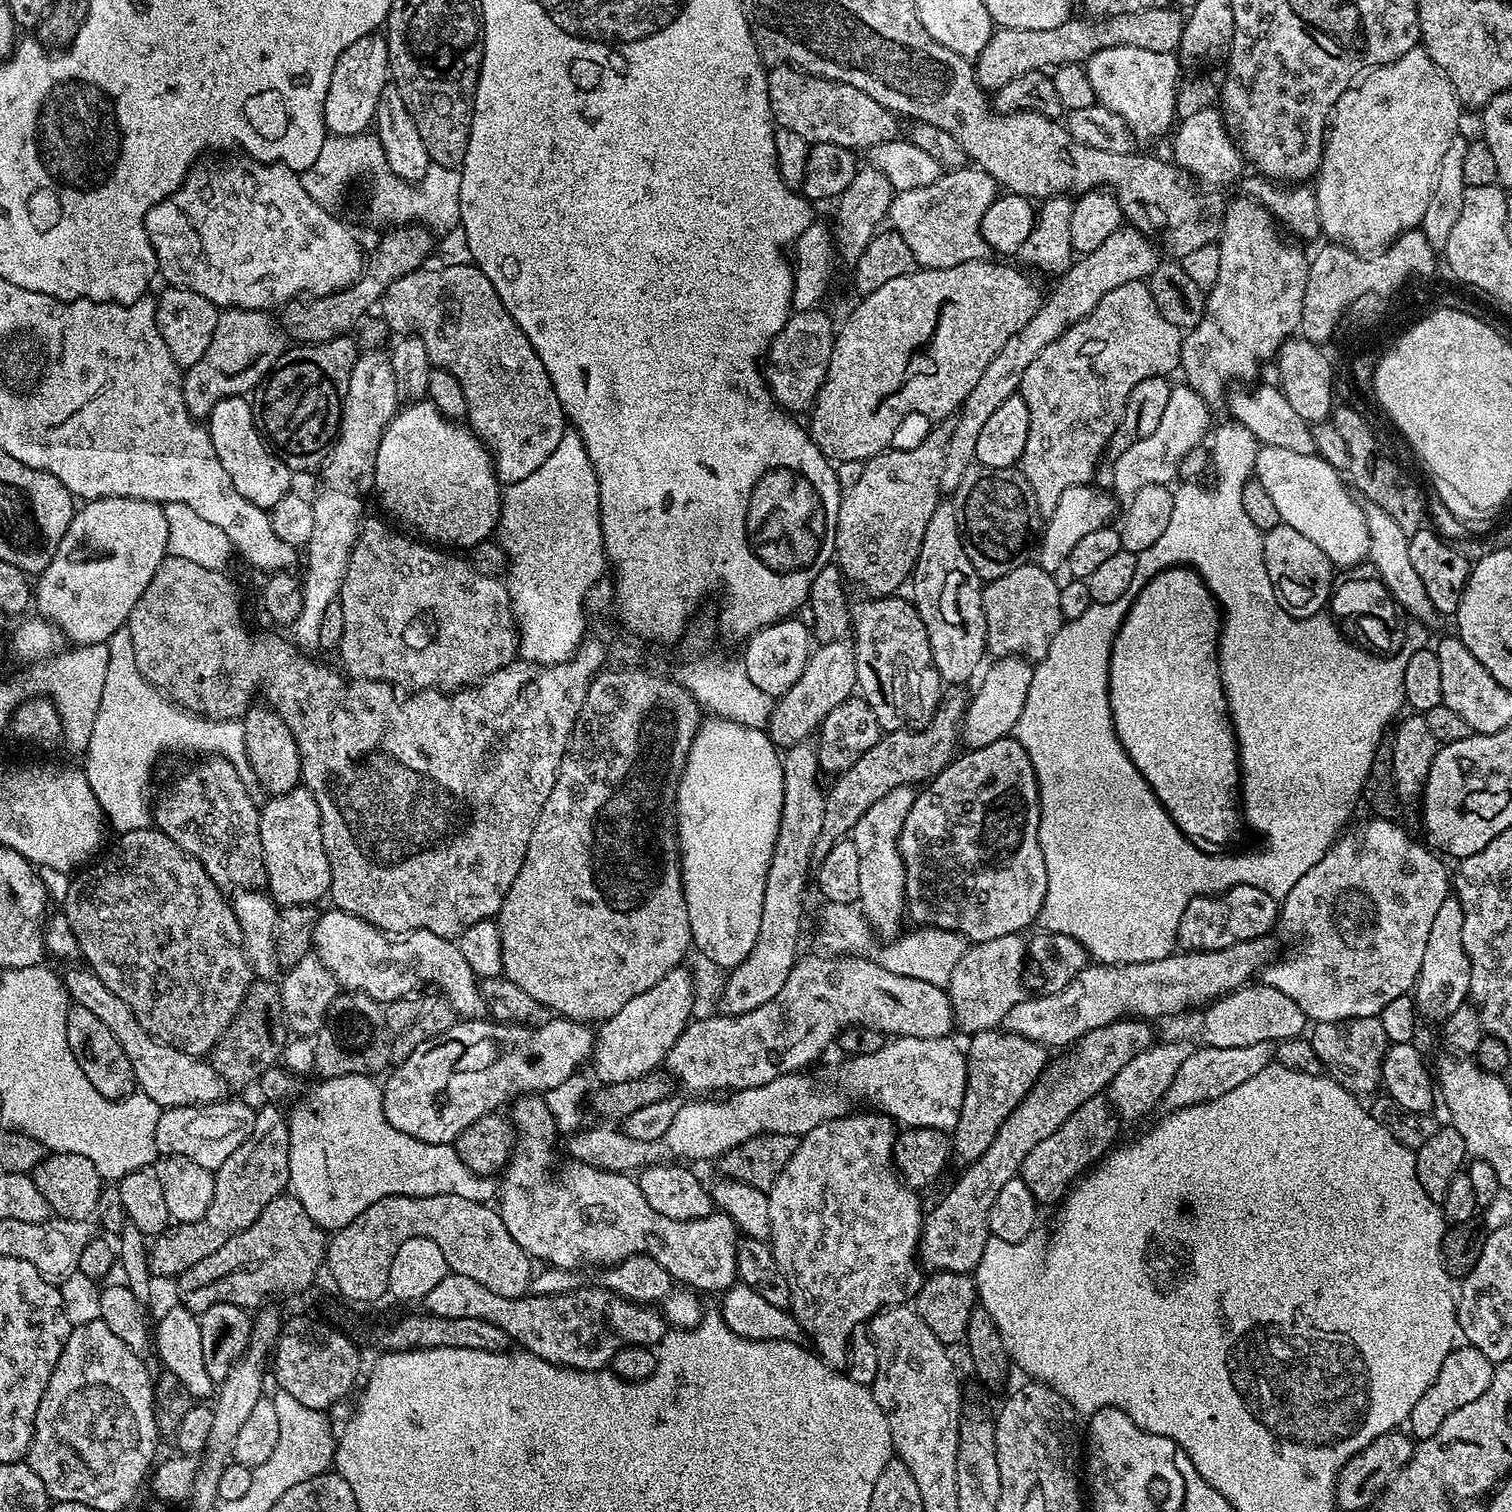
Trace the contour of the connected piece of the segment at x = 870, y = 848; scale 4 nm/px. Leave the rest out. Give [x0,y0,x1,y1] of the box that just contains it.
[850,784,918,942]

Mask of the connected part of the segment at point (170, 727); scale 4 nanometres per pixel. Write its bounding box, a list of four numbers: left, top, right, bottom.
[82,626,257,833]

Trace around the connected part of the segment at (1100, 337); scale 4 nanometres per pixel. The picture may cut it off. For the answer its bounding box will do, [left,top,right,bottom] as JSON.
[1018,280,1181,514]

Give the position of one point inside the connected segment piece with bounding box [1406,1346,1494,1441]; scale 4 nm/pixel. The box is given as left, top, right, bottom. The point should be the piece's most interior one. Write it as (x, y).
(1466, 1372)

